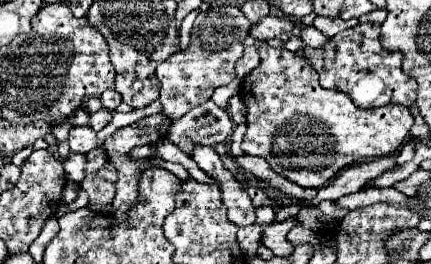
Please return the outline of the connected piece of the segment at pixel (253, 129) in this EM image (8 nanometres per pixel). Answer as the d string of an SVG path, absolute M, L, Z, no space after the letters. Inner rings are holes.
M259 43L259 53L261 63L243 79L239 93L247 107L247 133L241 147L247 155L265 157L275 173L301 187L319 189L329 185L343 169L391 155L405 143L413 125L409 107L359 109L345 93L321 89L317 71L305 57L267 43Z

